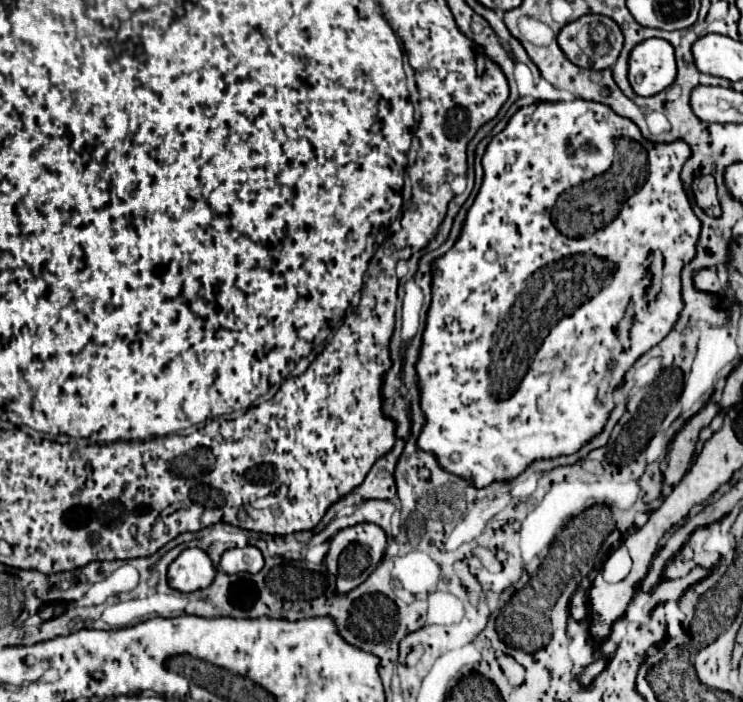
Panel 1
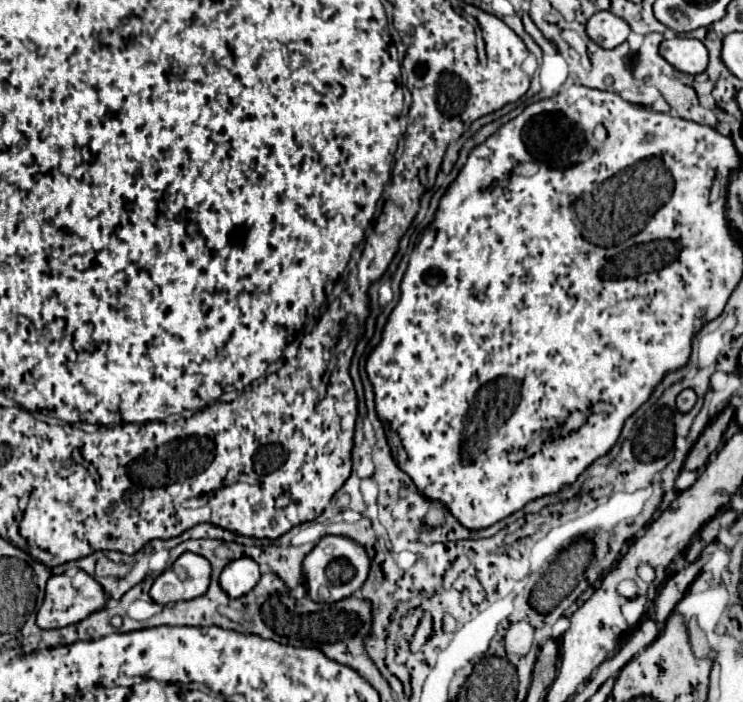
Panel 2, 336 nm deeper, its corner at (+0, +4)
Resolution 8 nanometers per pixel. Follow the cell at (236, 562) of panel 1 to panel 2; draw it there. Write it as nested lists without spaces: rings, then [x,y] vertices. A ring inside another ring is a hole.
[[[239,557],[223,569],[219,583],[229,597],[241,597],[255,587],[259,577],[259,565],[251,557]]]

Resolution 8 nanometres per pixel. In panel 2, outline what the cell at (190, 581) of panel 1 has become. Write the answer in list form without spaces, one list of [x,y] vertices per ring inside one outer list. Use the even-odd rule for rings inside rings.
[[[183,553],[165,569],[151,587],[151,599],[159,605],[189,601],[203,595],[211,581],[211,565],[197,553]]]

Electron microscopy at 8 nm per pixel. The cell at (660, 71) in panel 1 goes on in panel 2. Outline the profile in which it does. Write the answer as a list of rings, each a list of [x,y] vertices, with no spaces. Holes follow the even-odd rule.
[[[687,37],[663,39],[659,45],[659,55],[675,69],[691,75],[703,73],[707,67],[707,49],[697,39]]]

